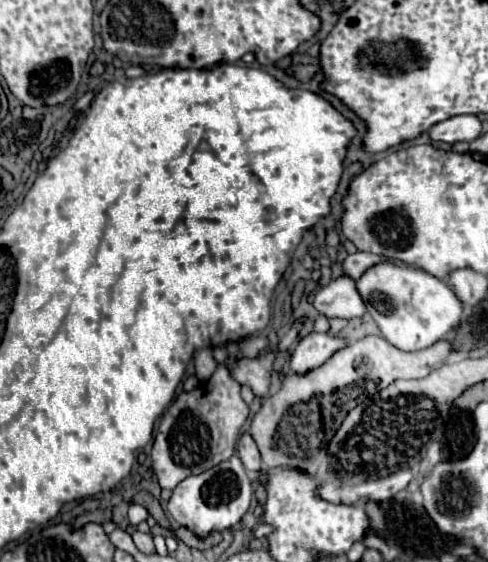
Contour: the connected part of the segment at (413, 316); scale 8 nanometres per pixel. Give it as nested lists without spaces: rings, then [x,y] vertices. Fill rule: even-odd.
[[[381,261],[357,279],[357,291],[367,313],[375,319],[381,335],[401,351],[419,351],[443,339],[459,325],[461,303],[455,293],[437,277],[423,269]]]

